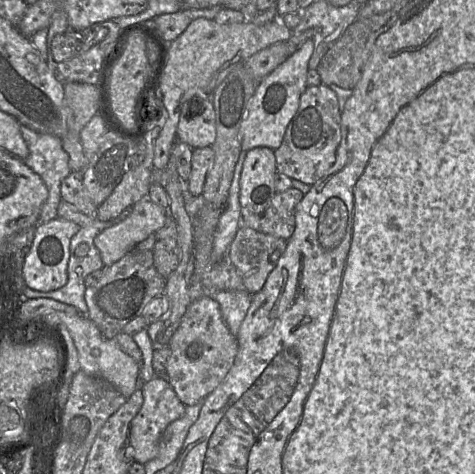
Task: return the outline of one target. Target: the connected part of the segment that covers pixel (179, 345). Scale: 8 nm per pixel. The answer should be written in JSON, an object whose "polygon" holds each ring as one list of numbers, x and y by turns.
{"polygon":[[210,295,196,297,188,306,170,342,165,377,185,406,192,406,214,391,227,375,238,353,238,340,227,327,220,305]]}

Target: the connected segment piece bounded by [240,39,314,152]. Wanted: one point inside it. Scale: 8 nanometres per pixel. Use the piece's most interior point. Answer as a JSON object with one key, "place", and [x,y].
{"place":[275,102]}

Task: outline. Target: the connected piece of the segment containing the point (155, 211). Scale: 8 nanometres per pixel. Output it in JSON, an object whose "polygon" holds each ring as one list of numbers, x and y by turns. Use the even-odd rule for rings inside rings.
{"polygon":[[149,198,134,204,132,213,126,219,103,230,94,239,104,266,119,261,138,243,155,234,165,225,168,216,168,209]]}

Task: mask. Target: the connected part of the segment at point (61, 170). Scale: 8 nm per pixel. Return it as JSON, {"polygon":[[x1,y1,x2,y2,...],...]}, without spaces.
{"polygon":[[24,125,20,131,29,149,29,155,23,162,41,177,48,189,48,198,39,217,40,223,46,223,57,217,62,200,61,183,71,173,68,154,59,137,38,133]]}

